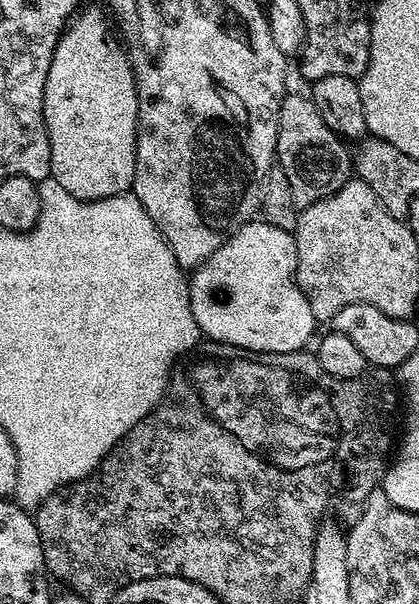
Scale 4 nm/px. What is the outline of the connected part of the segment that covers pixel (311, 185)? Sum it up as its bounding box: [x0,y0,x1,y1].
[275,92,353,209]

